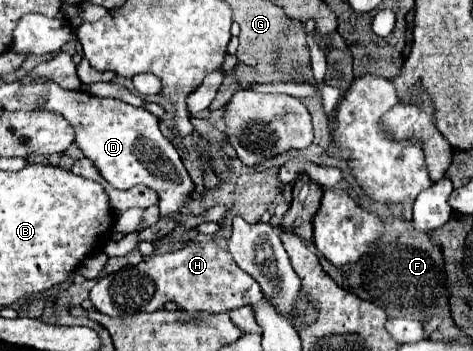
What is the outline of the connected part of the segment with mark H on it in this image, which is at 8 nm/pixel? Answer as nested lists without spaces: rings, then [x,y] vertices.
[[[208,237],[204,243],[186,245],[166,255],[154,255],[136,267],[124,267],[98,279],[90,291],[92,305],[100,313],[114,317],[136,315],[140,311],[150,313],[162,309],[166,303],[176,303],[186,311],[228,313],[244,305],[256,305],[262,297],[256,279],[246,275],[246,271],[226,255],[224,237]]]

